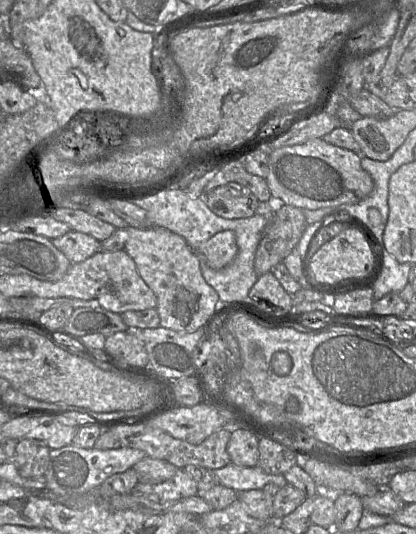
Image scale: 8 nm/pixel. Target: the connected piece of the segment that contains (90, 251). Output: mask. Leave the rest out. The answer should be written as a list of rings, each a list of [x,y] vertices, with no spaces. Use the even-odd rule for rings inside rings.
[[[73,230],[51,241],[72,264],[81,263],[101,250],[101,242],[88,234]]]

